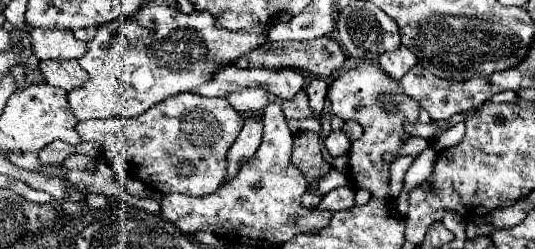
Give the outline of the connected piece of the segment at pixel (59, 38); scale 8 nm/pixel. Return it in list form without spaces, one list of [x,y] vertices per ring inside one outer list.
[[[34,29],[30,38],[38,59],[80,59],[86,53],[86,43],[64,29]]]

